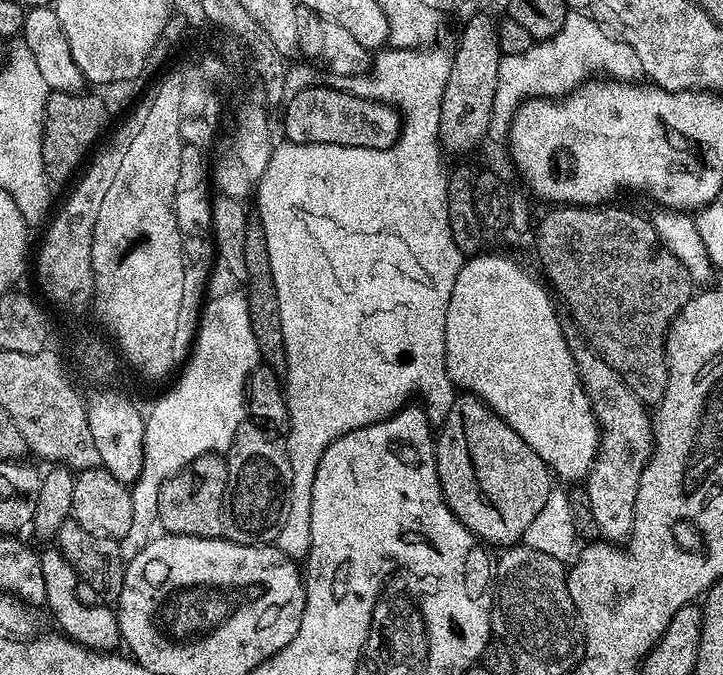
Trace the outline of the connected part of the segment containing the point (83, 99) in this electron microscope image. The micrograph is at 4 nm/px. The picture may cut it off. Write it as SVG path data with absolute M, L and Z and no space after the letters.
M52 92L46 102L44 133L42 134L42 162L49 181L68 179L71 181L77 175L81 165L85 163L86 157L93 151L92 143L96 139L97 141L101 139L100 131L108 120L108 108L104 105L102 97L84 95L74 92Z

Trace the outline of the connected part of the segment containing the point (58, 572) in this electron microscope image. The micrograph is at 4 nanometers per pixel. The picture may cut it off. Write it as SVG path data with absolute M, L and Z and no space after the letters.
M51 547L40 552L40 565L42 566L42 578L46 578L44 604L52 611L53 618L60 623L59 631L67 639L79 644L81 648L101 654L115 653L122 644L115 611L100 602L87 604L86 601L80 600L80 592L82 593L80 577L72 569L70 562L66 562L59 547Z

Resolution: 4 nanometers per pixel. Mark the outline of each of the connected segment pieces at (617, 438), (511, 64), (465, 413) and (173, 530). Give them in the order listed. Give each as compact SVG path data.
M575 322L564 324L564 337L574 358L576 373L580 376L582 386L590 398L592 412L596 415L596 425L600 428L600 445L596 451L596 460L592 463L592 468L586 477L588 508L592 511L592 520L596 523L597 530L604 535L601 537L608 542L618 542L618 534L632 533L634 502L638 498L639 479L642 478L642 470L648 463L650 455L652 416L645 404L630 390L630 386L626 386L626 382L618 378L618 373L610 366L606 366L606 362L602 362L602 358L596 355L596 351L592 349L592 345L588 343L588 339Z
M570 10L566 14L566 22L562 22L562 30L558 30L558 34L554 34L549 40L532 43L530 50L522 54L501 55L498 90L494 90L494 110L490 114L487 139L500 145L507 141L512 125L509 118L519 110L525 100L565 96L597 74L631 81L641 75L640 63L630 46L614 36L609 36L585 12Z
M471 394L457 395L456 401L450 406L450 414L446 414L444 423L439 425L438 435L435 437L434 443L436 445L436 469L438 470L440 493L443 494L444 501L448 503L449 510L458 518L458 522L462 522L462 526L466 526L466 530L473 532L477 540L485 545L497 544L497 549L503 550L513 544L521 543L530 522L534 522L538 510L542 510L542 506L546 504L546 498L554 490L553 473L548 465L542 462L542 458L538 458L538 454L534 454L534 450L530 450L530 446L526 446L526 442L522 442L520 435L489 404L482 403L477 396Z
M223 455L199 456L180 472L169 476L158 494L158 524L165 533L174 536L201 536L215 540L224 535L224 502L228 491L228 462Z

